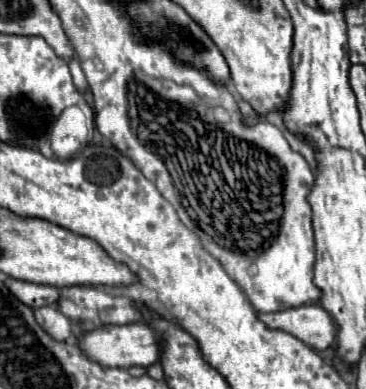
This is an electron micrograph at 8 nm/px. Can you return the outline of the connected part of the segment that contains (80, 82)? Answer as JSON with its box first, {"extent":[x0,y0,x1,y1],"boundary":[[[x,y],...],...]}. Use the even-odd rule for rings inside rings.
{"extent":[69,59,89,95],"boundary":[[[73,59],[73,61],[69,63],[69,69],[71,69],[71,75],[73,75],[73,85],[79,89],[79,93],[85,95],[85,93],[89,91],[89,83],[87,83],[87,79],[85,79],[83,69],[79,67],[79,61]]]}

